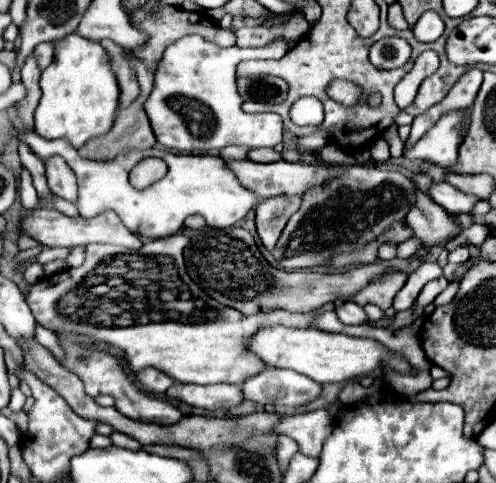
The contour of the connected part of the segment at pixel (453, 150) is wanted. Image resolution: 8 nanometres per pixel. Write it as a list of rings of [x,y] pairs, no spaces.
[[[454,109],[444,113],[434,127],[428,129],[428,133],[412,147],[412,151],[406,151],[404,155],[410,159],[422,159],[422,161],[434,161],[442,167],[448,167],[456,161],[458,145],[462,143],[462,131],[464,131],[464,115],[468,109]]]

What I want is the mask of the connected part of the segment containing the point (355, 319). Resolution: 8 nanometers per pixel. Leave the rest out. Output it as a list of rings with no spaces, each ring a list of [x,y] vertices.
[[[346,301],[344,305],[336,307],[334,311],[336,311],[338,319],[342,323],[346,323],[346,325],[362,325],[362,323],[368,323],[368,317],[366,317],[364,309],[360,305],[352,303],[352,301]]]

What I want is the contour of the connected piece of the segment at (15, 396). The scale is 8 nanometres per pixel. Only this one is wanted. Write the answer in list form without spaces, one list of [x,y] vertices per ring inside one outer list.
[[[19,387],[15,388],[11,393],[10,405],[8,405],[8,407],[10,407],[10,411],[14,411],[14,413],[16,413],[22,410],[26,398],[27,397],[23,394]]]

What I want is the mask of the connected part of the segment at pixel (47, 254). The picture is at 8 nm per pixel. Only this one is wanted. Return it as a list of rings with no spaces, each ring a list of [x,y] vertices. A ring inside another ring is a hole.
[[[46,247],[40,255],[34,257],[34,261],[40,265],[46,265],[48,261],[54,261],[54,259],[66,259],[68,253],[70,253],[70,249],[48,249]]]

